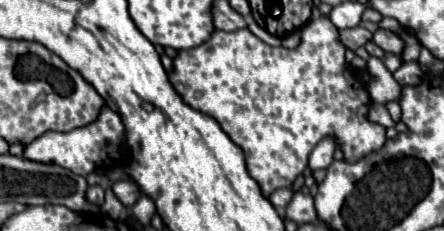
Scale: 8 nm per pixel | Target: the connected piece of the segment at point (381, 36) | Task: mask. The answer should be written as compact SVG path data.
M378 30L376 34L374 34L374 42L384 50L384 52L392 52L392 54L402 54L404 52L404 42L402 42L402 38L400 36L396 36L394 32L390 32L390 30Z

